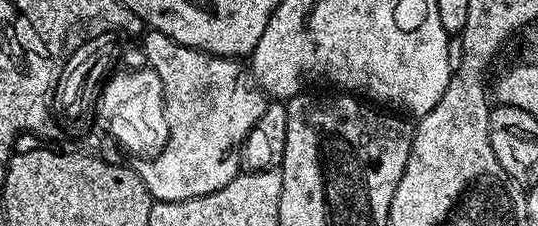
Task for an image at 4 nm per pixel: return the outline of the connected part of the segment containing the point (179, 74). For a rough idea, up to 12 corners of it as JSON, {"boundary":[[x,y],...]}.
{"boundary":[[152,29],[168,142],[155,202],[225,188],[269,105],[242,61]]}

